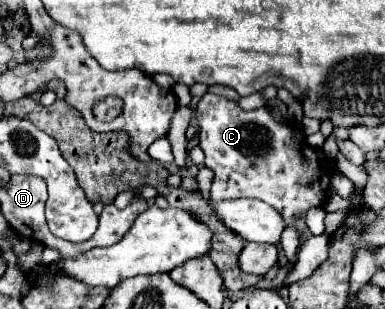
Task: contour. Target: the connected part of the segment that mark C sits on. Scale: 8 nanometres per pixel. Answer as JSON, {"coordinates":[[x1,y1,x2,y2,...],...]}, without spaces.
{"coordinates":[[205,93,197,103,197,123,205,167,215,173,211,199,261,199,279,211,287,227,293,225,303,235,307,231,305,215,311,207,323,207,331,191,351,191,352,195,353,183,335,173,325,153,311,147,305,137,301,139,289,123,273,119,267,107,245,111,235,101]]}

